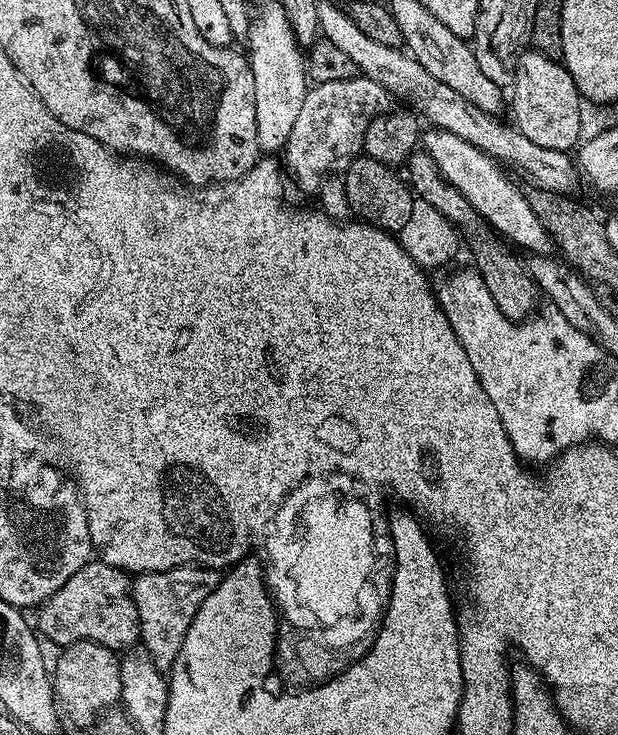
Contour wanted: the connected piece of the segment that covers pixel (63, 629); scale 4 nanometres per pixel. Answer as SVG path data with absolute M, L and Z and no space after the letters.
M99 558L89 560L82 570L78 570L78 574L70 574L68 581L39 605L39 612L39 635L45 641L53 640L59 646L79 640L93 640L120 654L140 639L140 619L134 606L129 573Z

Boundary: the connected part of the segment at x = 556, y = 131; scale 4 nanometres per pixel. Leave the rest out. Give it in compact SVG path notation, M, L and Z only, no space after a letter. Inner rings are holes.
M535 50L522 52L510 90L510 110L512 106L515 127L535 145L571 153L581 143L582 97L574 78L561 61L546 58Z

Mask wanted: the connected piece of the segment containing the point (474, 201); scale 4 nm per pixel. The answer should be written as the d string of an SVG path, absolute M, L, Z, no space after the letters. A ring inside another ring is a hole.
M433 126L423 133L422 148L436 163L437 170L444 176L445 181L456 187L483 221L509 245L517 249L525 248L524 252L528 254L548 254L553 251L554 241L538 214L534 214L525 189L520 189L510 177L504 176L505 169L492 157L480 152L470 142L458 138L456 134Z

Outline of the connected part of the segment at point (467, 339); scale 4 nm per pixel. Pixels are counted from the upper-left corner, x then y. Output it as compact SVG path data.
M472 266L454 273L445 282L444 289L439 289L438 299L458 342L462 342L462 350L466 350L466 356L470 358L470 366L474 366L474 374L478 374L482 390L486 390L490 402L494 402L494 410L498 410L498 418L502 418L502 426L521 461L532 466L547 465L568 448L592 436L592 398L584 389L584 379L599 362L602 349L587 332L576 329L555 310L541 316L532 314L519 322L508 320L494 302L494 295L490 294L480 273Z

